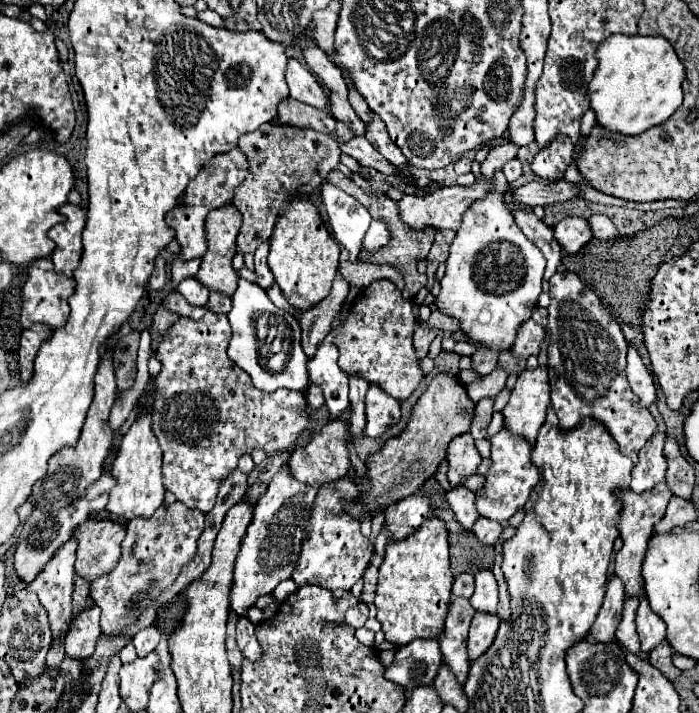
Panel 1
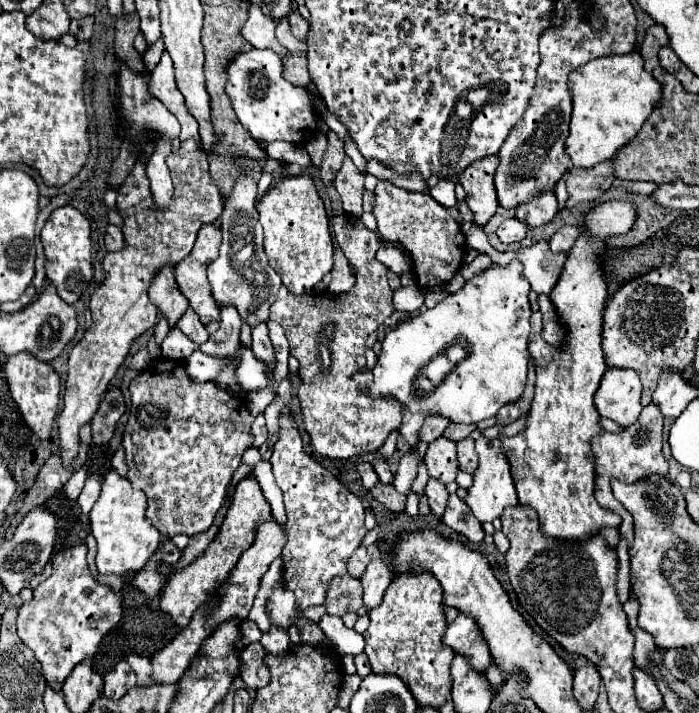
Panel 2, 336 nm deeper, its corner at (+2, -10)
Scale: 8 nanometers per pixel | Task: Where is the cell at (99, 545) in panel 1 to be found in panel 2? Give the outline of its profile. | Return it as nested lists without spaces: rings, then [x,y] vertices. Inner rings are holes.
[[[81,541],[55,553],[53,573],[33,591],[33,601],[21,605],[17,629],[21,641],[43,665],[47,683],[51,683],[55,689],[61,689],[73,667],[97,651],[103,635],[113,629],[119,619],[121,597],[115,595],[111,587],[93,579],[87,567],[87,543]]]

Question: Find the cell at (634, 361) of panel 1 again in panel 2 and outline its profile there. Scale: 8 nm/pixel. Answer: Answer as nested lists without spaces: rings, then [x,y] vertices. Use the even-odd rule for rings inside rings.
[[[609,367],[595,393],[595,407],[601,417],[615,421],[621,427],[637,423],[641,405],[641,379],[633,369]]]

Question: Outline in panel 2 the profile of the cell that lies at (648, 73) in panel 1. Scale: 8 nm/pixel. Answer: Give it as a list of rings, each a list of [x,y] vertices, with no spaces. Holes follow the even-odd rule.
[[[639,51],[593,59],[571,71],[569,81],[573,83],[573,113],[565,151],[575,167],[585,169],[611,159],[627,145],[657,109],[663,95],[661,83],[645,71]]]

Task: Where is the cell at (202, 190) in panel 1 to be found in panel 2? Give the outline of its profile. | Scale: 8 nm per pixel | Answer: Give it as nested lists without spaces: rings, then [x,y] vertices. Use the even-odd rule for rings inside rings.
[[[165,265],[157,271],[157,275],[153,277],[151,287],[149,287],[149,297],[161,309],[161,313],[169,319],[171,327],[175,327],[179,317],[189,307],[189,301],[185,299],[185,295],[177,287],[173,265]]]

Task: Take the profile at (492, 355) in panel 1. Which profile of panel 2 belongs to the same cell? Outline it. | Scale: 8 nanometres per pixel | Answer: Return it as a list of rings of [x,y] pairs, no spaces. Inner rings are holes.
[[[429,415],[429,417],[425,419],[421,431],[419,431],[421,441],[427,441],[427,443],[435,441],[437,437],[443,435],[443,431],[445,431],[447,425],[449,425],[449,421],[447,421],[447,419],[441,419],[441,415]]]

